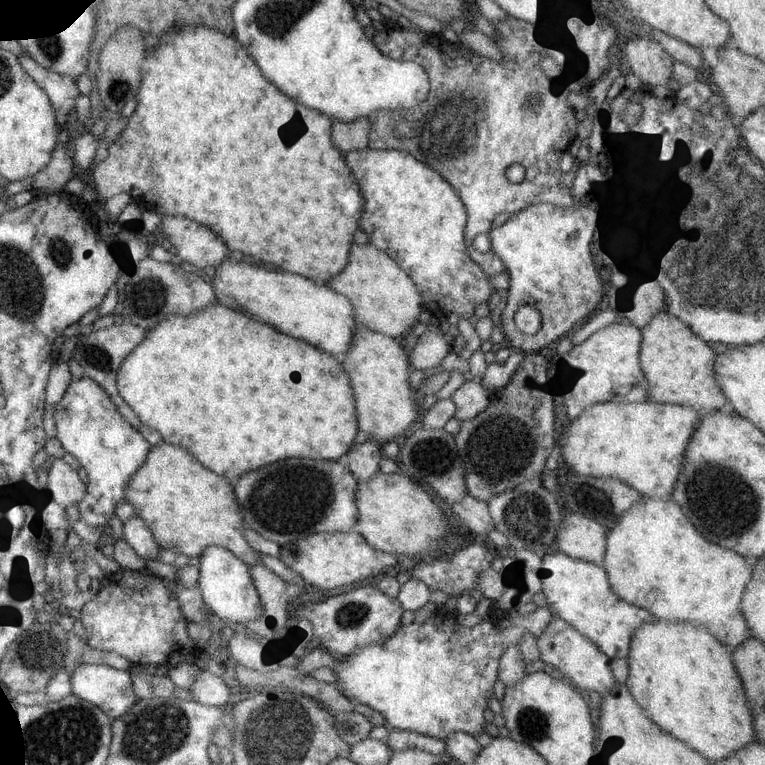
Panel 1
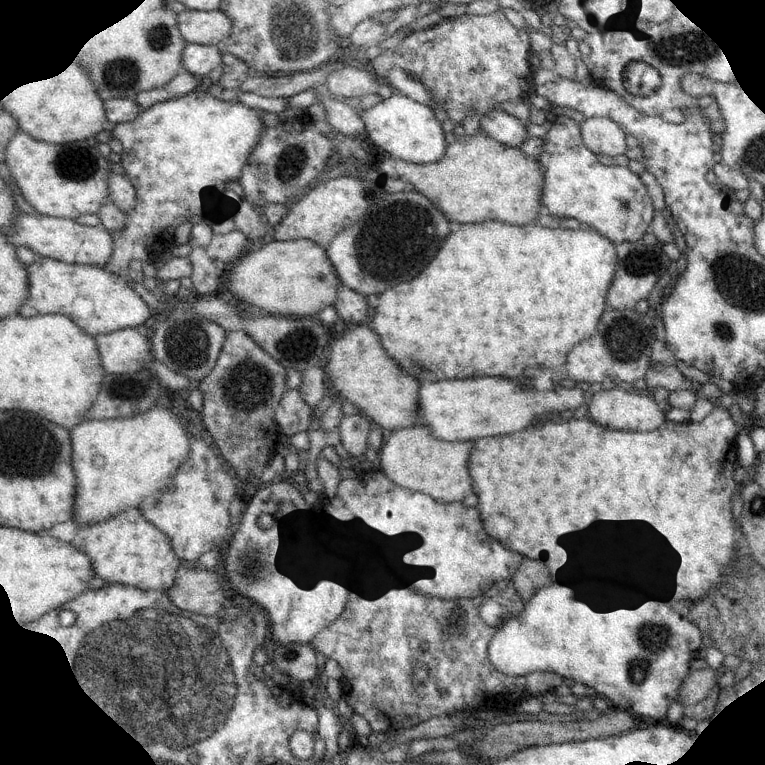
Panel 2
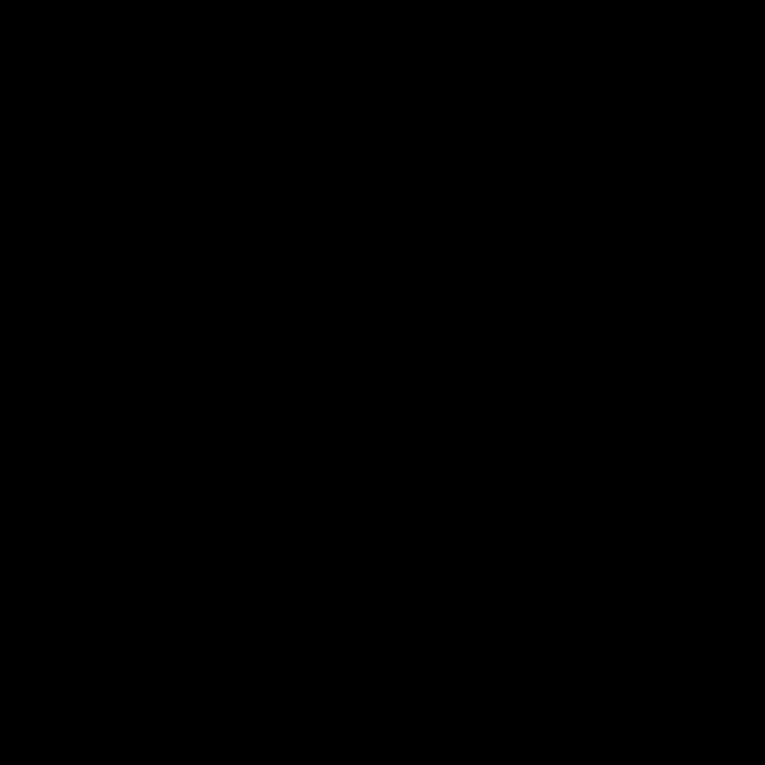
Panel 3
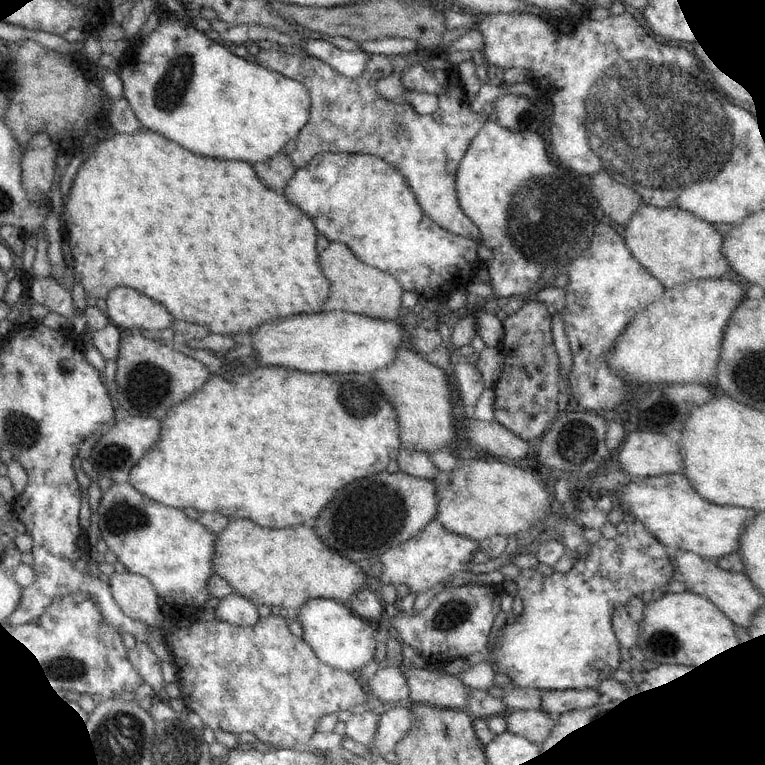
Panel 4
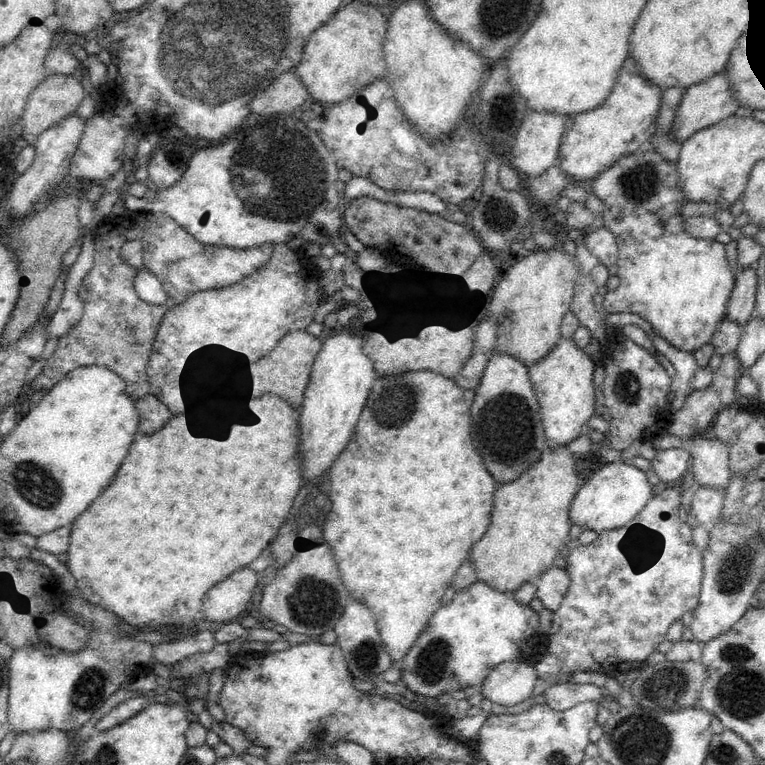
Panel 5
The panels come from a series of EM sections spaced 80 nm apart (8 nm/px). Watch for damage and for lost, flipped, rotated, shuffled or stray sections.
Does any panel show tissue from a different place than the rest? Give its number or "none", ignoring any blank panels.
none

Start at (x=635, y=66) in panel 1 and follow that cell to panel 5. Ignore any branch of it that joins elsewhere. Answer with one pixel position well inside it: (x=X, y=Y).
(x=59, y=96)

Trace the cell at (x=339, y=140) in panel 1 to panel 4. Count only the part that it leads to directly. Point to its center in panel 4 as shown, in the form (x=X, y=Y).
(x=275, y=173)

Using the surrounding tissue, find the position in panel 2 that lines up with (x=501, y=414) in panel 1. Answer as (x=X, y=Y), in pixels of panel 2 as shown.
(x=264, y=415)

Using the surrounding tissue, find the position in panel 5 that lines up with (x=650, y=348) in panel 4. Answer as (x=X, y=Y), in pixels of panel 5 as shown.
(x=434, y=118)

